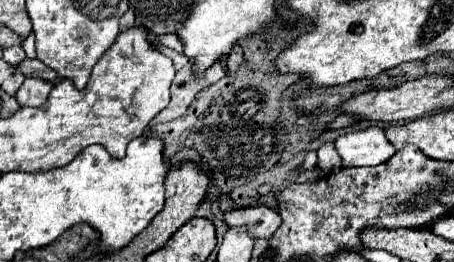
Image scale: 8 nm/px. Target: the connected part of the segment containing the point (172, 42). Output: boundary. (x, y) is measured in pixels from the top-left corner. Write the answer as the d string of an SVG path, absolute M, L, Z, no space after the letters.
M176 34L156 36L156 38L154 38L154 42L162 44L162 46L168 46L168 48L172 48L172 50L176 50L176 52L182 52L182 50L184 50L184 46L182 46L182 42L178 40L178 36L176 36Z

